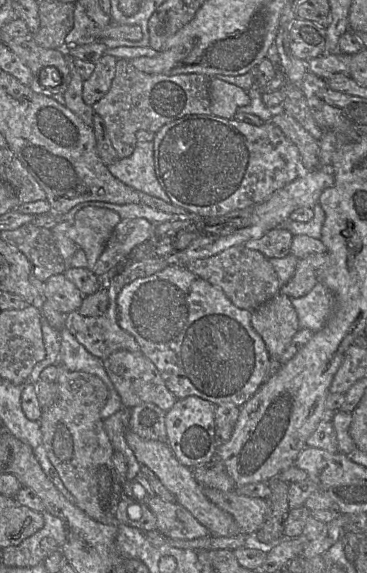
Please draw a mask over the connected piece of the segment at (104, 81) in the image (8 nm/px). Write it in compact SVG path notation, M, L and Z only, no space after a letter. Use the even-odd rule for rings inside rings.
M104 54L96 63L95 70L83 83L82 97L87 105L93 106L110 89L116 73L117 58Z

